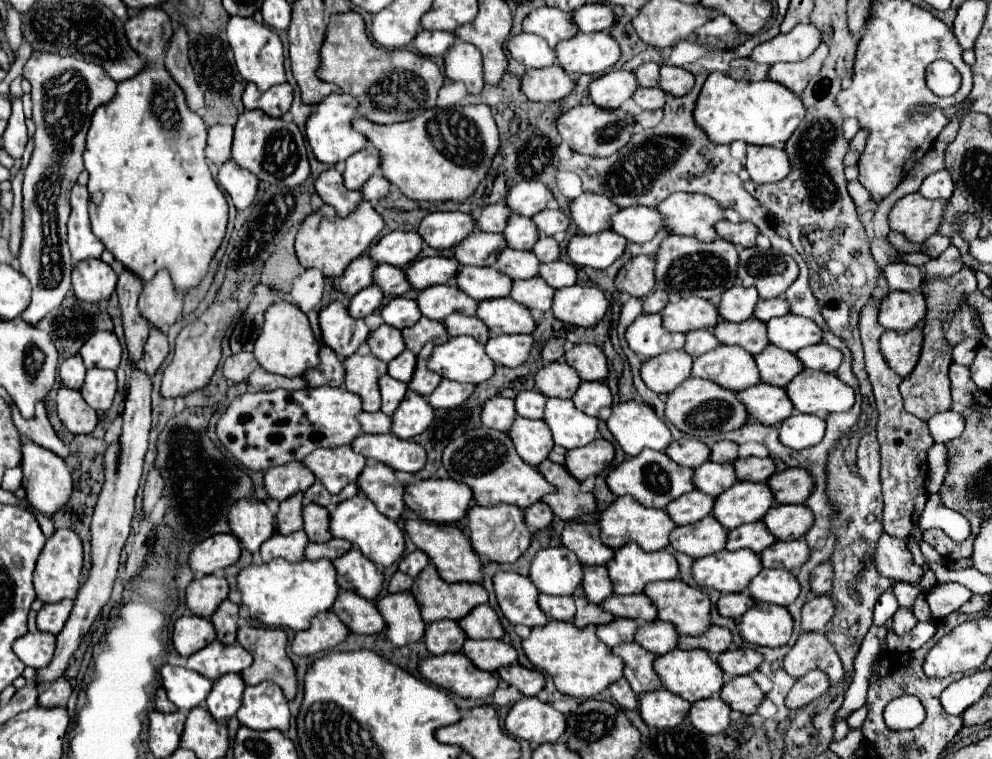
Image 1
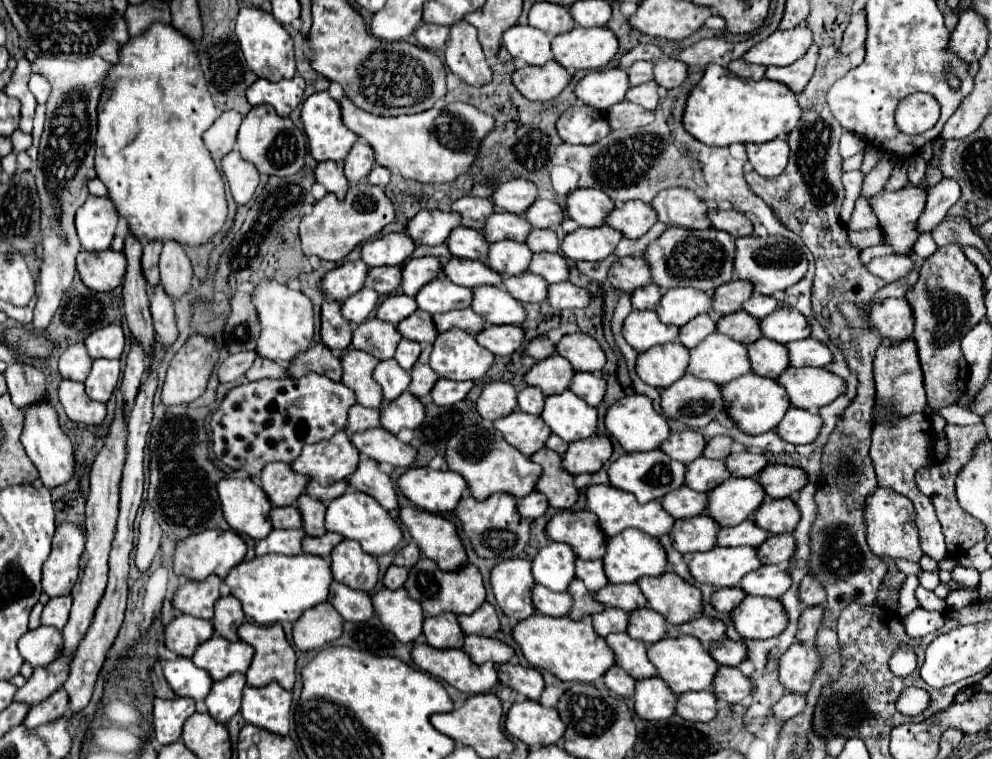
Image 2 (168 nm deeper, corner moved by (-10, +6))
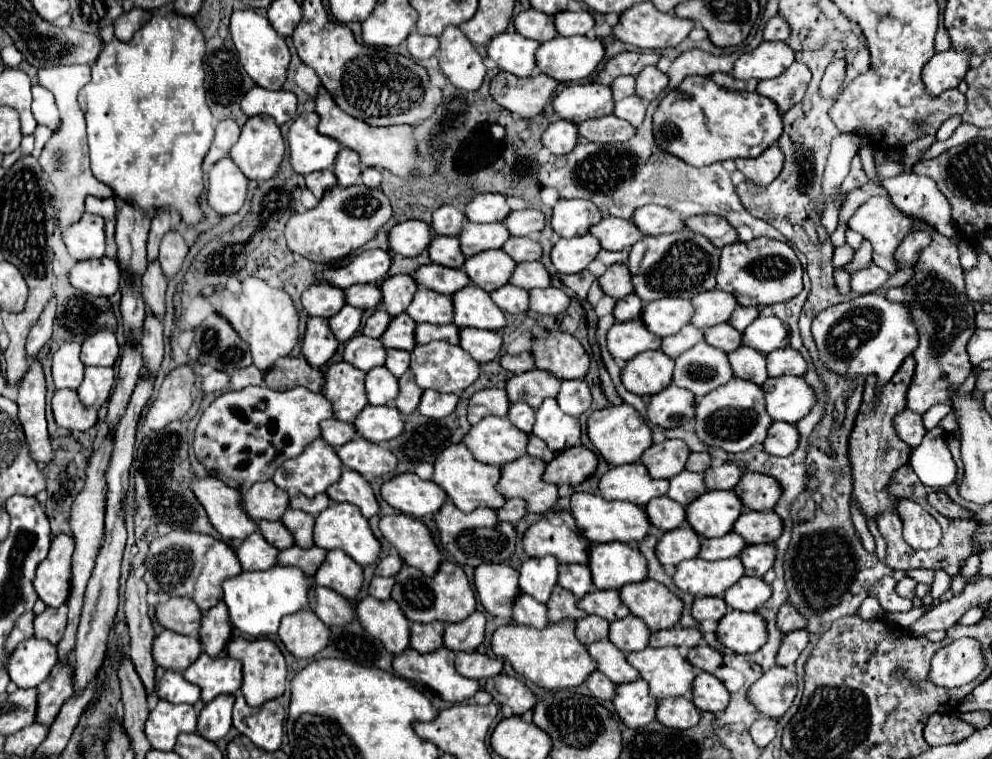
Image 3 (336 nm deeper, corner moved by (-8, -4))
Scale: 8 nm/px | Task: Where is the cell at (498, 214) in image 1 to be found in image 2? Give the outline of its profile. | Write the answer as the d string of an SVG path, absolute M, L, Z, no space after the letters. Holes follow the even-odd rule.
M465 196L451 204L451 212L461 216L461 224L473 230L479 230L485 224L487 214L493 212L493 204L489 198Z

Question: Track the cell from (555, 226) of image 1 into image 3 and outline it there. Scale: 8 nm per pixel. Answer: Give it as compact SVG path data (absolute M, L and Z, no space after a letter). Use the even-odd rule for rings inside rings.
M539 208L511 212L505 220L511 236L539 236L545 228L545 214Z

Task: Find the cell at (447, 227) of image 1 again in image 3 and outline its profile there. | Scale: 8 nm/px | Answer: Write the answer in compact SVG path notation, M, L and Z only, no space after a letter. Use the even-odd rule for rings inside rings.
M407 220L397 224L389 232L389 244L393 254L403 256L419 256L423 250L429 248L433 240L433 228L421 220Z

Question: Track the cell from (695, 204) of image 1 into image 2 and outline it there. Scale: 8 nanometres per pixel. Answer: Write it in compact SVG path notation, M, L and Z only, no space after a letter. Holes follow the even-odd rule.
M669 188L657 194L651 202L651 208L657 212L657 220L667 226L679 228L709 228L707 206L695 196L695 192L685 188Z

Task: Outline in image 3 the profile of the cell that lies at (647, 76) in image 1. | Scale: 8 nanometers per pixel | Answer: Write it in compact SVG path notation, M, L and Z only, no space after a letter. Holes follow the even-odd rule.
M619 76L619 78L611 84L611 88L613 88L615 100L619 102L619 100L635 94L635 76Z

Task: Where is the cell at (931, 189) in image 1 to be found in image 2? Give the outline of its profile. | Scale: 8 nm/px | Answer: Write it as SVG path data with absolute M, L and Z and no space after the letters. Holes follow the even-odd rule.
M941 180L939 184L931 186L927 192L927 204L925 210L917 222L917 230L919 234L923 232L931 232L935 226L939 226L945 216L947 210L959 200L959 184L955 180Z

